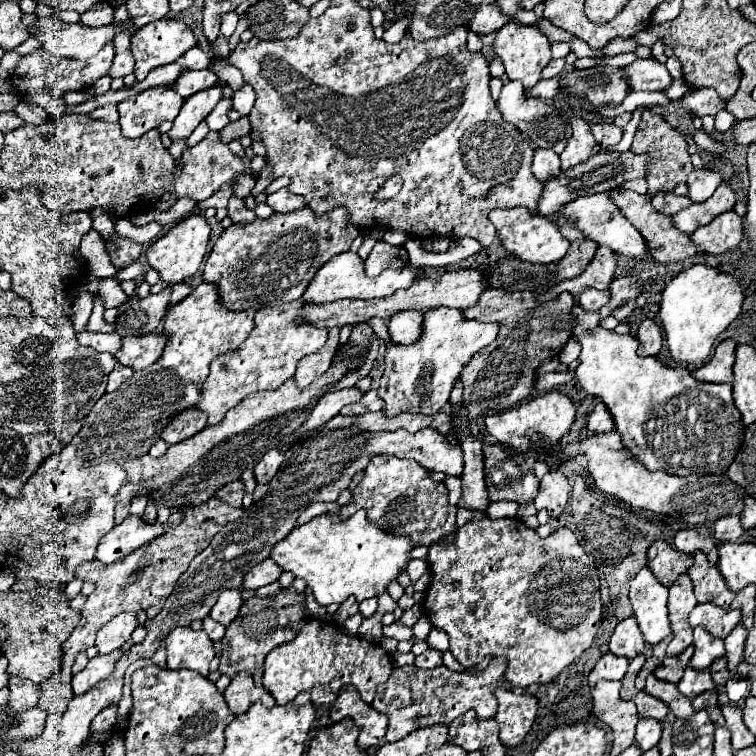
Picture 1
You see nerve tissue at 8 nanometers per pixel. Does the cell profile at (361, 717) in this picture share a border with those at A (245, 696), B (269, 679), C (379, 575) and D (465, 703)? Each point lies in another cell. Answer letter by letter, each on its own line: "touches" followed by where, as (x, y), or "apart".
A: apart
B: touches (355, 689)
C: apart
D: touches (382, 713)

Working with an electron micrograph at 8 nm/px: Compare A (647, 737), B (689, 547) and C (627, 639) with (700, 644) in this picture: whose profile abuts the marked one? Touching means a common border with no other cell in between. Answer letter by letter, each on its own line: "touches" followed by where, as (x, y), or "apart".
A: apart
B: apart
C: apart

